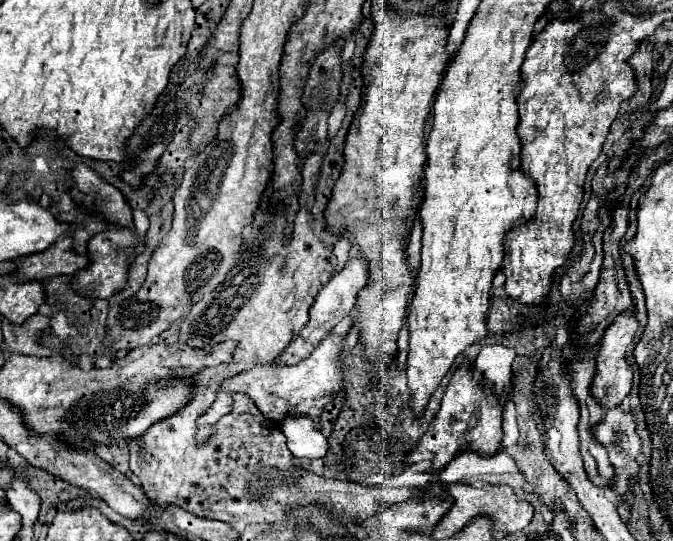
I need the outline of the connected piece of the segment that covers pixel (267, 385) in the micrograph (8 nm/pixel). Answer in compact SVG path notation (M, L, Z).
M328 336L324 338L316 350L302 360L296 366L258 366L250 372L244 372L240 376L228 378L222 382L220 392L216 394L214 404L208 408L208 412L204 412L198 418L198 432L196 432L196 442L206 444L210 440L210 436L214 434L214 424L230 414L232 410L232 394L246 394L256 406L258 410L276 422L282 422L284 418L292 418L292 416L306 416L310 420L314 420L314 426L320 430L320 414L322 408L336 396L336 392L342 388L342 360L338 358L338 354L344 350L344 336Z

